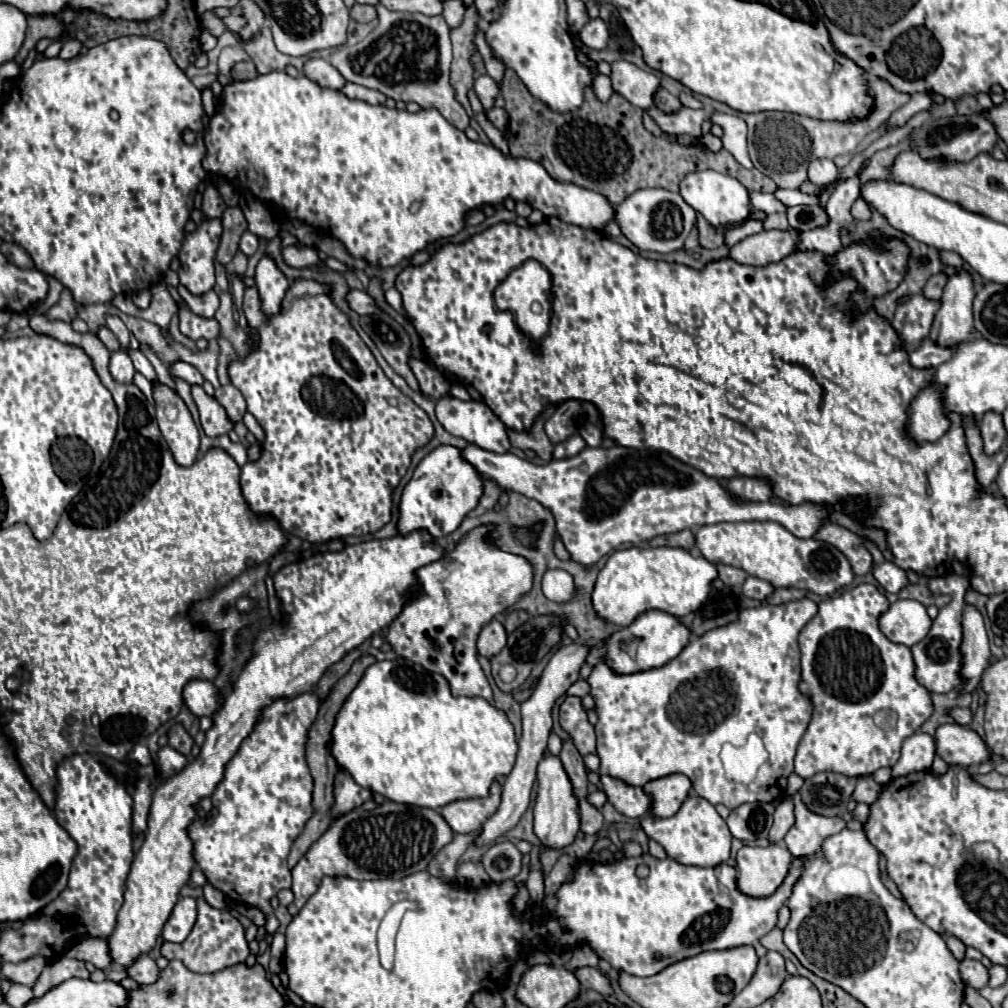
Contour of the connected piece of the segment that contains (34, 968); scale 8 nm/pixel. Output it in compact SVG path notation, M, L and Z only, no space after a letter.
M35 957L35 961L23 961L23 963L3 963L1 973L11 979L13 983L21 983L27 987L33 987L43 971L47 961L39 961L39 957Z

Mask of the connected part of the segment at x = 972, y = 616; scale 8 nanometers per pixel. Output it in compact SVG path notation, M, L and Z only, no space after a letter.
M965 605L963 609L963 669L961 675L965 679L963 691L973 691L979 685L983 669L989 665L989 637L985 631L983 615L975 605Z

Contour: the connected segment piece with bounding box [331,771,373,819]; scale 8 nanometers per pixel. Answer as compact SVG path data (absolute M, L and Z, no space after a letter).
M341 771L335 775L333 795L335 795L335 805L331 809L331 819L339 819L341 815L347 815L353 809L361 807L367 799L373 799L373 791L359 787L353 781L353 777L345 771L343 771L343 783L341 783Z

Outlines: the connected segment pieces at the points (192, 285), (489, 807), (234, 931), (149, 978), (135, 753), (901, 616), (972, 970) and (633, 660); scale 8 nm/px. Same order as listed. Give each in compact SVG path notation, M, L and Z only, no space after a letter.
M195 209L191 213L191 219L197 223L197 229L189 233L183 241L183 247L179 251L179 281L193 293L193 295L203 295L215 285L215 271L213 271L213 257L217 251L217 243L221 237L221 221L203 221L203 215Z
M495 781L491 789L491 797L487 799L471 799L471 801L453 801L451 805L445 805L439 809L441 817L447 821L447 825L453 829L453 833L471 833L487 821L491 813L499 807L501 797L501 783Z
M203 897L197 899L197 923L195 929L191 931L191 935L187 937L187 941L175 945L175 943L163 943L161 953L165 959L179 959L185 963L187 969L197 971L197 973L217 973L223 971L227 967L239 965L249 957L249 947L245 941L245 929L243 925L229 913L223 909L215 909L211 907Z
M147 955L147 957L139 957L139 961L135 961L135 965L131 969L127 969L127 975L141 985L153 985L159 979L159 967Z
M137 745L137 747L129 753L129 759L131 759L131 761L137 761L139 765L149 765L149 763L151 763L151 755L149 755L149 751L147 751L145 745Z
M895 601L879 619L879 627L893 643L913 647L923 641L931 629L931 619L919 601Z
M963 959L959 973L961 973L963 983L973 987L973 989L983 989L989 983L989 969L981 961Z
M645 611L641 613L631 625L615 631L605 641L605 655L603 659L617 675L631 675L649 669L663 667L671 659L675 659L681 649L689 641L689 629L683 627L675 617L663 611Z

